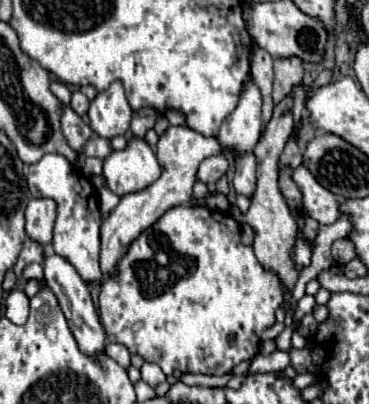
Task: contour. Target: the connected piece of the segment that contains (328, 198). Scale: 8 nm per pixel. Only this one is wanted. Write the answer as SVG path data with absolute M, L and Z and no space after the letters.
M299 166L297 170L293 170L293 180L297 182L297 186L303 192L303 208L305 214L315 218L319 224L333 224L341 218L341 210L339 210L339 202L337 198L325 190L305 166Z

